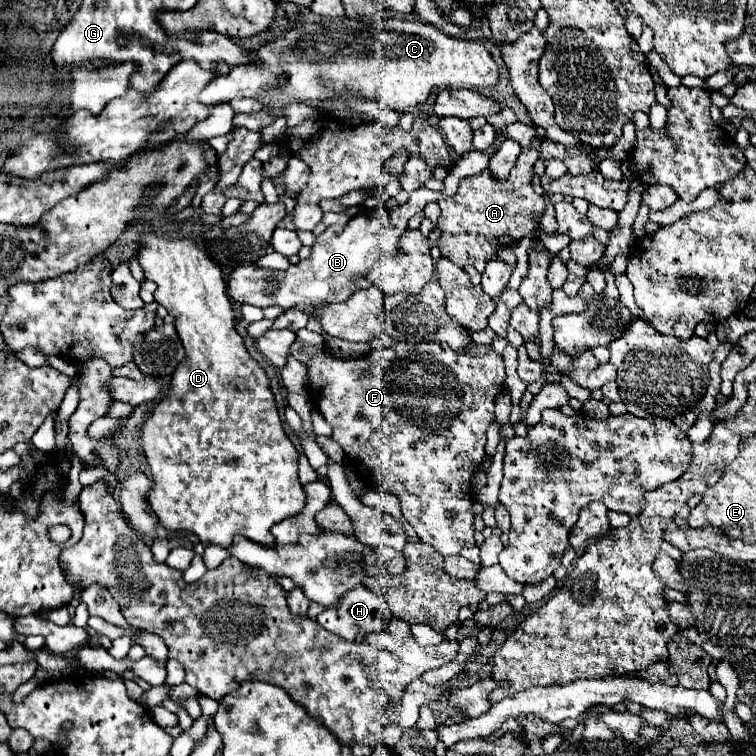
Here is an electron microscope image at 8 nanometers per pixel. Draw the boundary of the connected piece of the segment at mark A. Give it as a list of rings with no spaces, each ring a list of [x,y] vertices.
[[[522,150],[506,182],[496,180],[492,172],[486,168],[476,176],[464,178],[454,198],[438,202],[442,210],[438,218],[438,228],[442,230],[438,248],[442,256],[446,256],[450,262],[458,266],[470,264],[476,266],[478,272],[482,272],[486,262],[496,256],[496,250],[500,246],[508,246],[532,234],[532,226],[540,222],[546,210],[546,200],[532,190],[532,166],[538,158],[538,150]]]

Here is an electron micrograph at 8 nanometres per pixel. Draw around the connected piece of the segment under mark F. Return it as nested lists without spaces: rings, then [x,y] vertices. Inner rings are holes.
[[[402,342],[402,344],[394,344],[386,350],[372,350],[368,356],[364,358],[356,358],[356,360],[338,360],[332,358],[328,354],[324,354],[324,350],[320,348],[318,352],[312,352],[312,362],[308,364],[308,380],[310,380],[310,396],[314,398],[318,410],[322,412],[322,416],[326,418],[326,422],[332,426],[334,430],[334,440],[342,446],[342,450],[346,452],[346,456],[350,456],[358,469],[360,480],[372,483],[380,491],[396,494],[396,498],[402,504],[402,514],[404,518],[416,528],[420,540],[424,544],[434,546],[442,556],[452,556],[452,554],[460,554],[462,548],[470,548],[474,546],[474,528],[472,528],[472,500],[470,500],[470,478],[478,472],[482,460],[484,460],[484,444],[486,444],[486,432],[488,426],[494,422],[494,400],[496,396],[504,390],[504,360],[498,352],[492,350],[490,344],[476,344],[470,342],[468,348],[464,350],[452,350],[448,344],[442,342],[424,342],[424,344],[410,344],[410,342]]]

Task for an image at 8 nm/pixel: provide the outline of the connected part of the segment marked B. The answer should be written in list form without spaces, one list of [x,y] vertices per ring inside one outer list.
[[[364,210],[346,226],[328,226],[326,232],[314,240],[310,256],[284,272],[260,266],[236,268],[226,280],[228,296],[238,304],[252,304],[260,308],[282,306],[284,310],[310,308],[320,302],[344,302],[356,290],[356,276],[368,276],[374,262],[378,262],[382,256],[394,256],[394,252],[398,252],[396,244],[406,230],[406,222],[408,218],[398,216],[394,210],[386,212],[384,216]]]

